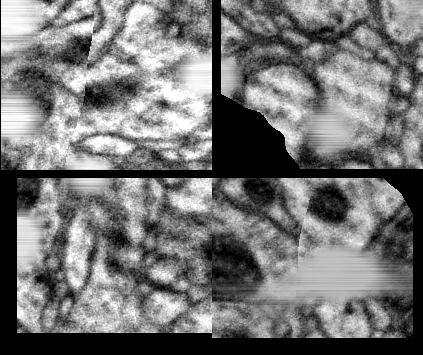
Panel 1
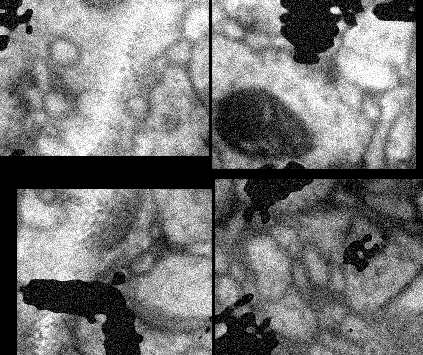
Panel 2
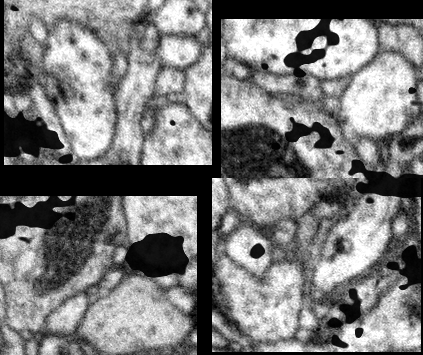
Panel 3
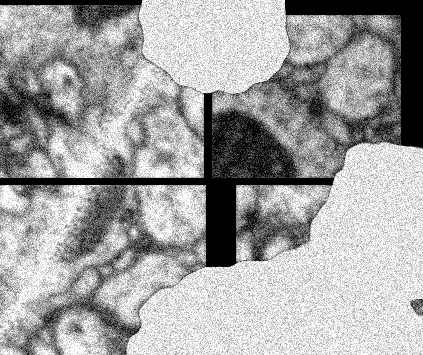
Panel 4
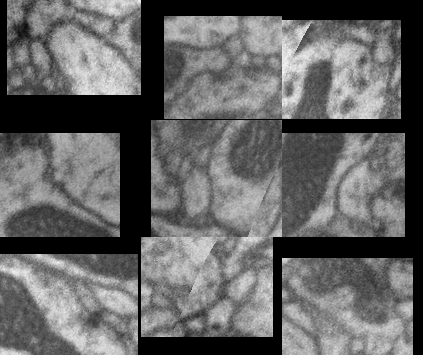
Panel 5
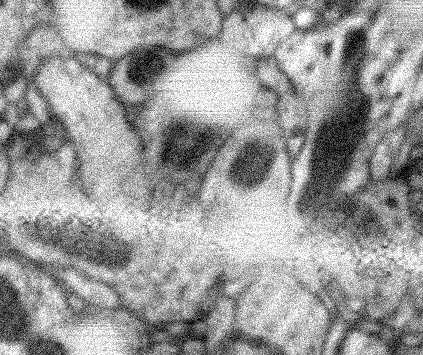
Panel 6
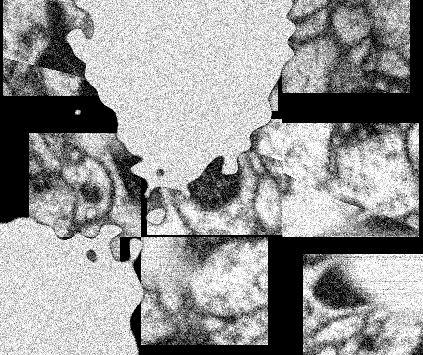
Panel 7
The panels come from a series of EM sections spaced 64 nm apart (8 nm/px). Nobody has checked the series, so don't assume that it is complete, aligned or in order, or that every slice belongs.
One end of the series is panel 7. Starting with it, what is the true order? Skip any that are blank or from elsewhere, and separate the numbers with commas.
7, 5, 6, 1, 3, 4, 2

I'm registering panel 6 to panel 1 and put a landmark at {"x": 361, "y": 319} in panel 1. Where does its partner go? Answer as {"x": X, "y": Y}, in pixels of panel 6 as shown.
{"x": 265, "y": 16}

